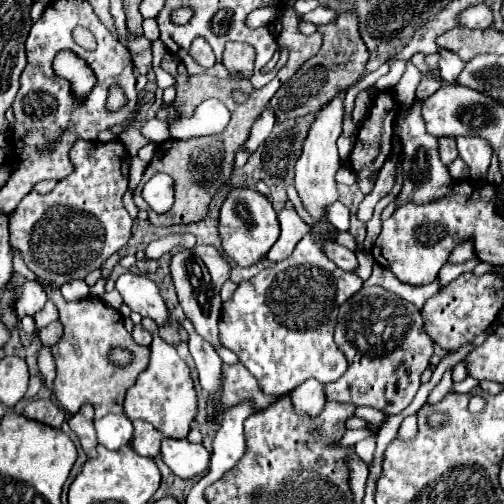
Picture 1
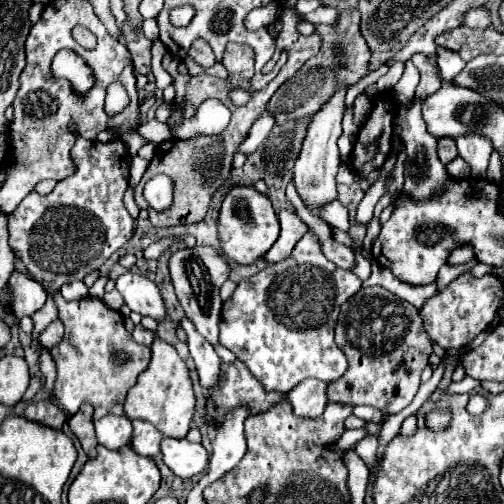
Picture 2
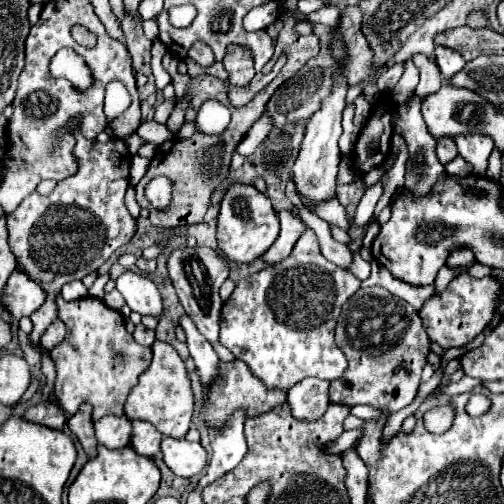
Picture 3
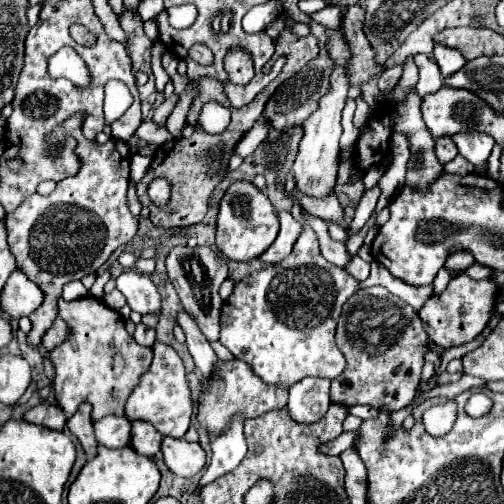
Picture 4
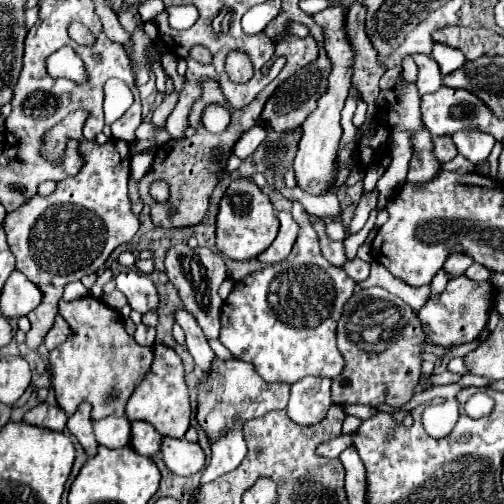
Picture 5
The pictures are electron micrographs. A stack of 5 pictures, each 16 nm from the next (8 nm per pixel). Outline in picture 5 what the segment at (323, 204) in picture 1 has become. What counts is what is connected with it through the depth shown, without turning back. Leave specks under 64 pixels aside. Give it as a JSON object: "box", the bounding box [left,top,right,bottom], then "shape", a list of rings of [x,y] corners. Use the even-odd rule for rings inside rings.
{"box":[294,6,352,196],"shape":[[[332,6],[312,16],[316,24],[320,24],[326,32],[326,52],[332,60],[332,74],[330,74],[330,86],[328,92],[318,100],[318,108],[308,116],[308,120],[302,124],[302,140],[298,144],[298,154],[294,160],[294,174],[298,188],[302,188],[308,194],[324,196],[334,188],[336,182],[336,156],[338,156],[338,142],[342,136],[340,126],[340,112],[344,108],[344,102],[348,98],[350,88],[350,64],[352,64],[352,50],[344,36],[344,8]]]}

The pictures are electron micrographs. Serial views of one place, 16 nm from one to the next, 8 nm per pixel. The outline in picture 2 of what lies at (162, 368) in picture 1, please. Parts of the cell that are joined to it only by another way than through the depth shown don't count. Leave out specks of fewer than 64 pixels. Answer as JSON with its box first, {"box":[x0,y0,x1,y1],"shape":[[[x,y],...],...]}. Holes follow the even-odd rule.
{"box":[124,318,196,438],"shape":[[[142,318],[142,326],[148,328],[150,332],[154,332],[154,342],[150,346],[152,358],[150,358],[150,366],[138,376],[136,386],[132,386],[128,390],[128,396],[124,402],[124,412],[130,420],[146,420],[146,422],[154,424],[168,438],[184,438],[190,430],[190,422],[196,412],[196,396],[194,396],[188,366],[178,356],[174,346],[170,346],[158,338],[158,334],[156,334],[158,324],[152,318]]]}

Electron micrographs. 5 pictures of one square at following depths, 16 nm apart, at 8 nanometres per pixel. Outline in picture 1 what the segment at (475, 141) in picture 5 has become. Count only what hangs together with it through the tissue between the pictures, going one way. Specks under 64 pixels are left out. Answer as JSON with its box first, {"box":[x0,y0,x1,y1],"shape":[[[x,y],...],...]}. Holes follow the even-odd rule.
{"box":[456,136,492,182],"shape":[[[470,136],[458,138],[456,142],[458,142],[460,158],[470,168],[470,180],[474,180],[474,182],[486,182],[490,158],[492,158],[492,150],[488,148],[488,144],[484,144],[482,140],[476,140],[474,136],[472,138]]]}

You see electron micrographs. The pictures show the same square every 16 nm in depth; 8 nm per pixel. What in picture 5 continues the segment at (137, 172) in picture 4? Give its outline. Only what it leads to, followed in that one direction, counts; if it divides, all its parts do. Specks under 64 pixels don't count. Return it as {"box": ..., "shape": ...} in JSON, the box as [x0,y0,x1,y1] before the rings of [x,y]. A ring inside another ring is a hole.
{"box":[130,152,154,180],"shape":[[[150,152],[150,154],[134,154],[132,156],[132,162],[130,162],[132,170],[130,170],[130,174],[132,174],[134,180],[140,180],[148,172],[152,156],[154,156],[154,152]]]}

